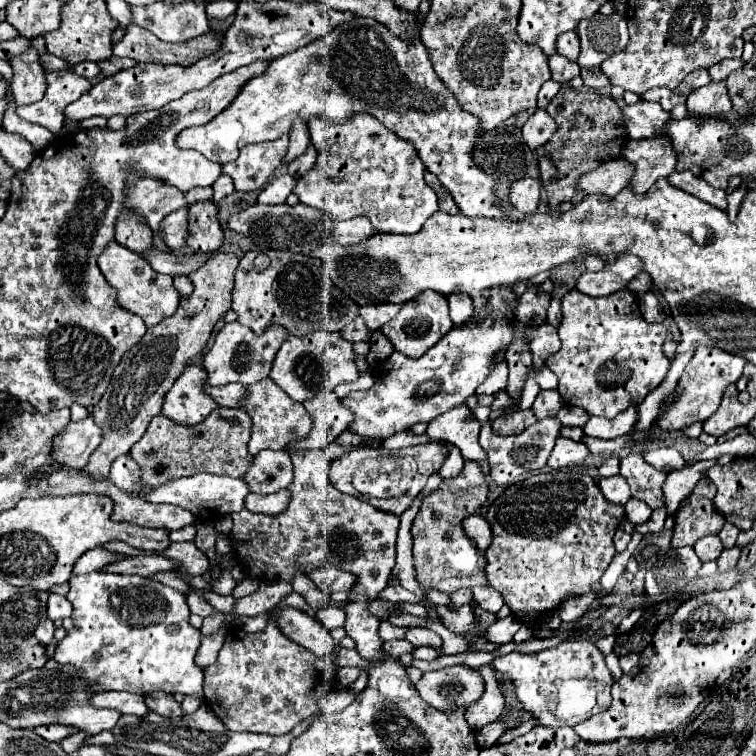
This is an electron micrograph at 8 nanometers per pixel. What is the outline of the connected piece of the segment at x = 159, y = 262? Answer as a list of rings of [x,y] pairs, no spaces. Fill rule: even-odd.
[[[161,250],[145,252],[151,268],[161,274],[191,274],[191,270],[197,270],[203,266],[203,262],[209,258],[209,254],[193,254],[193,256],[181,256],[181,254],[165,254]]]

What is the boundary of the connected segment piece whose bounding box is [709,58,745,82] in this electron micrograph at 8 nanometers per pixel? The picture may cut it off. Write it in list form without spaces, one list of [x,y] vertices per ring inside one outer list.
[[[725,58],[723,62],[717,62],[715,66],[709,68],[709,74],[711,74],[711,80],[719,82],[719,80],[727,80],[727,76],[733,72],[733,70],[739,70],[745,62],[741,58]]]

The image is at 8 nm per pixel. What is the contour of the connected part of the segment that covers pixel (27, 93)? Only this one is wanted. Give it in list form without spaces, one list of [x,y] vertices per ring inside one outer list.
[[[27,48],[25,52],[13,56],[9,60],[13,68],[11,92],[15,96],[17,106],[25,106],[43,98],[47,82],[43,76],[43,66],[39,62],[39,54],[35,48]]]

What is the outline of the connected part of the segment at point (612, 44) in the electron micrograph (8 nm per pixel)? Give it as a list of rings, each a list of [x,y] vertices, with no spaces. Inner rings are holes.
[[[595,14],[595,18],[585,18],[577,26],[581,52],[577,58],[577,64],[587,66],[601,66],[605,58],[609,58],[615,52],[621,52],[629,40],[627,34],[627,22],[625,18],[611,14]]]

